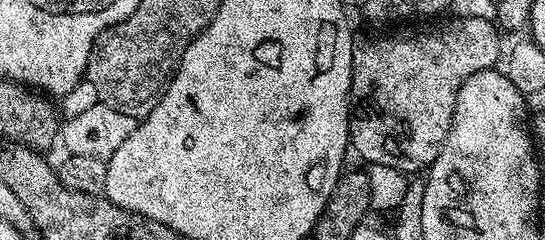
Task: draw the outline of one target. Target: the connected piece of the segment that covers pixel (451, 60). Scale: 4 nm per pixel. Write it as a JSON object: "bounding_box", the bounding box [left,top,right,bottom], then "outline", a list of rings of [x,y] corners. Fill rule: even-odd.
{"bounding_box":[348,17,502,173],"outline":[[[444,17],[439,21],[432,21],[429,27],[420,27],[417,31],[396,31],[393,35],[384,35],[381,39],[372,39],[369,43],[360,43],[357,42],[352,49],[352,94],[350,96],[350,114],[348,117],[348,138],[350,140],[350,147],[353,152],[357,151],[358,154],[361,155],[362,158],[365,159],[365,164],[374,165],[374,166],[389,166],[390,169],[398,170],[403,173],[420,173],[425,169],[432,166],[434,160],[438,157],[438,153],[444,147],[444,142],[446,141],[446,137],[450,133],[450,129],[452,128],[452,118],[454,117],[454,105],[458,101],[458,89],[462,89],[462,85],[466,85],[466,81],[470,76],[474,73],[478,73],[479,71],[491,71],[493,68],[497,66],[496,63],[501,62],[502,59],[502,47],[500,51],[500,38],[502,38],[501,32],[498,30],[497,24],[490,19],[479,19],[478,17]]]}

